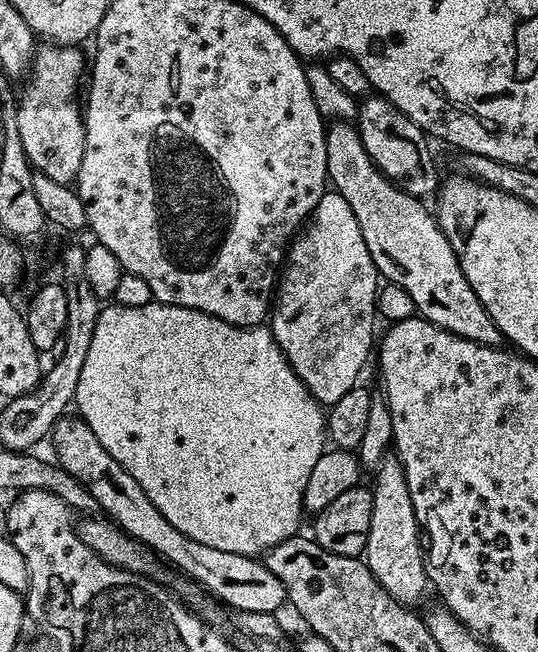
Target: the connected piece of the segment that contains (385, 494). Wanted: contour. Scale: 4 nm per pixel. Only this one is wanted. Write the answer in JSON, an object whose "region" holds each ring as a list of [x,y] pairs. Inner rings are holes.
{"region":[[[395,454],[385,456],[379,468],[375,469],[376,478],[370,483],[372,493],[372,509],[370,510],[370,534],[366,538],[366,546],[362,553],[362,559],[368,565],[368,569],[378,578],[378,582],[400,604],[416,606],[416,603],[424,596],[424,591],[429,591],[428,575],[424,569],[424,553],[422,547],[422,529],[416,521],[414,514],[414,502],[410,502],[410,486],[406,486],[406,474],[404,467]]]}

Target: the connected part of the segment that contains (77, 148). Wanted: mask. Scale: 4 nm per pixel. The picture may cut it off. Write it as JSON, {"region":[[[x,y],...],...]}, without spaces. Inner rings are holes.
{"region":[[[40,46],[35,50],[34,74],[27,77],[28,85],[24,93],[19,93],[17,120],[15,122],[18,134],[22,138],[22,146],[28,155],[28,161],[33,169],[50,178],[54,182],[68,186],[75,181],[78,166],[82,166],[82,150],[84,149],[84,118],[82,115],[82,100],[76,95],[81,95],[80,75],[86,72],[86,56],[80,53],[76,46]]]}

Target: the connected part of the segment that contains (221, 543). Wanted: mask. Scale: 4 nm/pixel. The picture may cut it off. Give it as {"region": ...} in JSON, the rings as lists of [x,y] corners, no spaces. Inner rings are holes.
{"region":[[[153,302],[146,306],[122,306],[113,303],[111,307],[101,307],[98,314],[98,326],[94,326],[94,338],[90,341],[90,350],[86,350],[86,363],[82,365],[82,374],[78,376],[78,390],[74,401],[75,411],[87,422],[90,430],[94,430],[94,438],[98,438],[98,442],[102,442],[102,446],[106,446],[106,454],[110,454],[110,458],[114,458],[114,462],[122,465],[132,475],[134,482],[138,482],[138,486],[142,486],[142,490],[146,490],[146,498],[150,498],[150,502],[154,502],[154,506],[158,506],[162,518],[166,518],[166,522],[170,522],[170,526],[182,530],[182,534],[186,534],[186,538],[194,538],[194,542],[203,542],[204,545],[214,546],[217,550],[230,550],[230,554],[259,557],[261,554],[267,553],[268,549],[278,546],[282,541],[290,539],[291,536],[297,535],[301,531],[300,516],[302,517],[304,512],[306,481],[314,470],[316,457],[321,456],[326,451],[326,412],[310,394],[310,390],[306,390],[306,386],[294,374],[290,362],[282,354],[276,339],[272,337],[271,327],[236,328],[230,322],[222,322],[222,318],[214,318],[205,312],[159,302]]]}

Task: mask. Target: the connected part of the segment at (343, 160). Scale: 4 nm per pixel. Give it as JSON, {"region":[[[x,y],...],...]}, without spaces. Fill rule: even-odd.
{"region":[[[332,122],[326,128],[326,170],[331,187],[354,210],[354,219],[358,222],[358,230],[362,230],[362,242],[366,242],[366,250],[370,250],[370,258],[374,262],[377,273],[387,283],[402,286],[410,298],[414,298],[417,313],[434,326],[442,330],[450,330],[470,342],[478,342],[489,346],[501,343],[502,337],[496,323],[489,318],[478,294],[474,294],[474,286],[466,282],[466,274],[462,274],[462,266],[454,254],[454,246],[442,234],[440,224],[436,221],[433,209],[428,208],[423,199],[411,196],[391,182],[378,170],[376,163],[366,154],[366,146],[362,146],[359,131],[348,122]]]}

